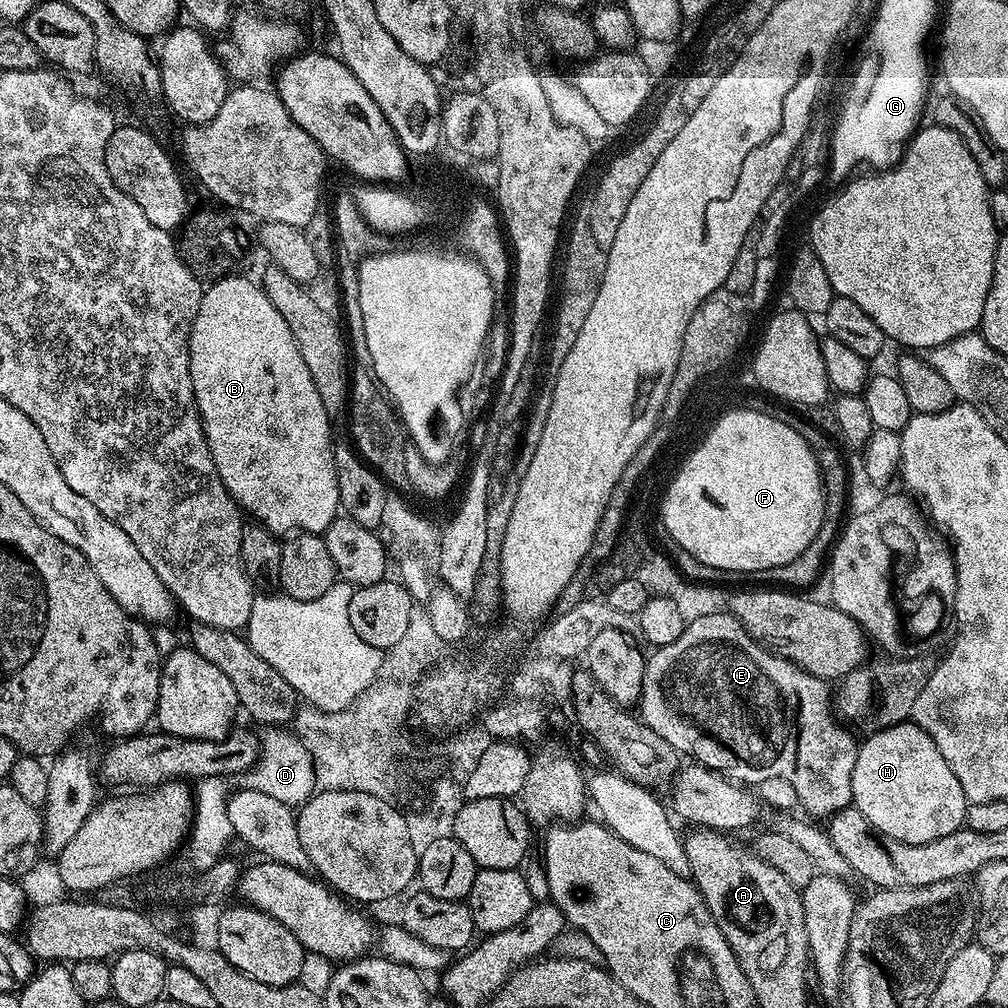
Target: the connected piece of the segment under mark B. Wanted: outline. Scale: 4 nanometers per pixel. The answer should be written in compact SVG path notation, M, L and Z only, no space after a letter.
M244 274L223 276L221 280L213 280L204 288L204 297L198 306L198 314L194 318L190 330L188 353L190 354L190 382L194 386L194 398L198 406L200 421L204 427L204 437L208 443L210 454L214 458L214 466L218 466L218 474L233 500L253 521L266 525L271 532L292 534L299 530L323 534L330 526L330 522L336 519L341 511L338 478L332 457L334 447L334 439L332 440L333 421L328 415L326 406L322 406L322 398L318 398L314 378L310 376L309 367L306 366L301 354L299 354L294 335L286 326L285 319L282 318L281 314L278 314L278 310L274 308L270 298L267 297L255 279L254 281L247 280Z

